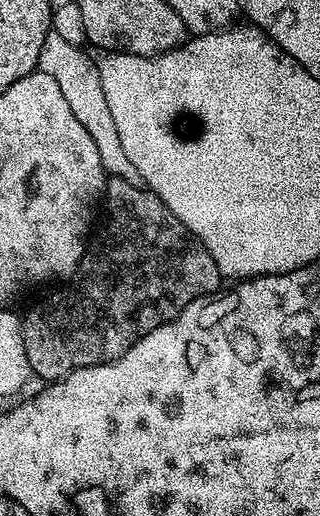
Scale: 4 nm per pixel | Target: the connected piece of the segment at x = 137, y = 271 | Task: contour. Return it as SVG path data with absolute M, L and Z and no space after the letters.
M108 176L102 208L108 211L104 233L97 240L95 237L81 255L80 266L75 269L71 281L73 284L65 292L49 300L38 301L28 313L23 313L20 329L22 342L26 346L28 367L33 377L41 376L44 382L63 380L79 368L108 364L111 360L122 358L126 350L150 334L150 330L169 324L186 306L221 291L222 277L212 255L186 226L182 226L182 222L178 222L178 218L174 218L159 197L146 187L130 186L130 182L122 182L122 178Z

